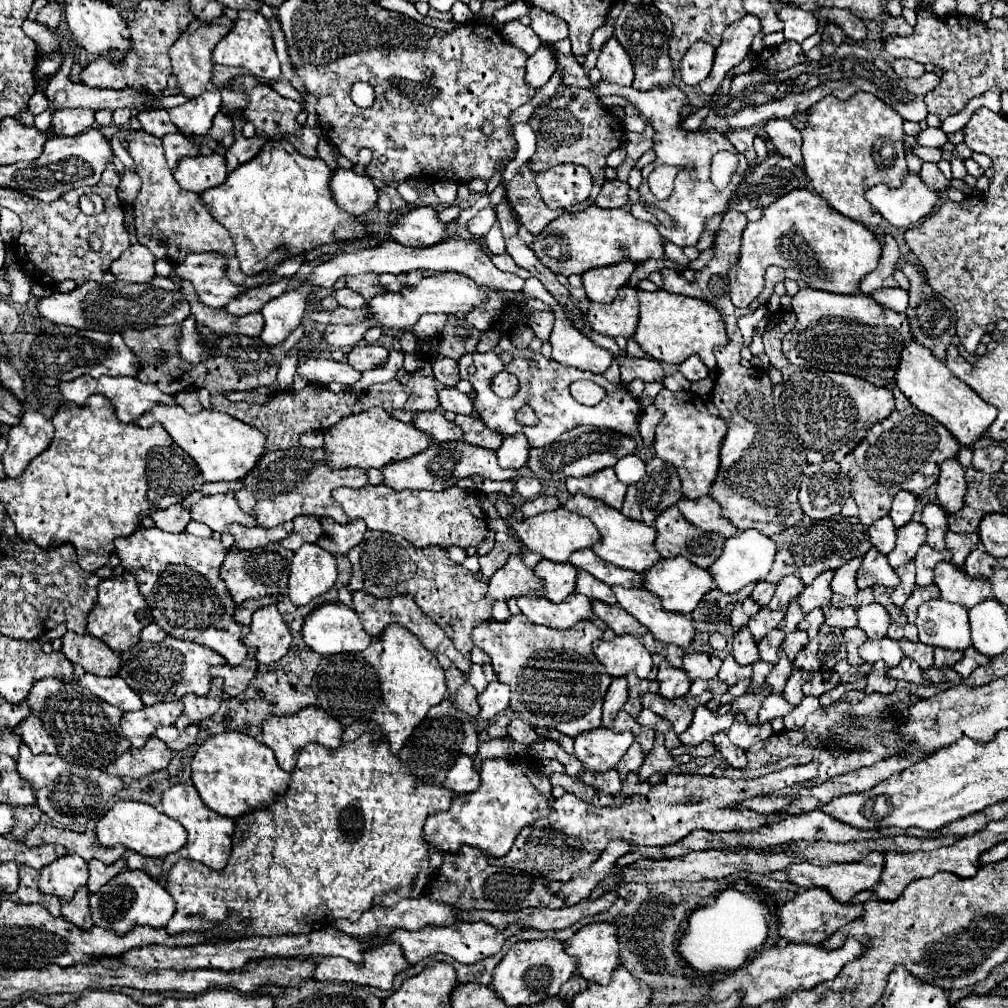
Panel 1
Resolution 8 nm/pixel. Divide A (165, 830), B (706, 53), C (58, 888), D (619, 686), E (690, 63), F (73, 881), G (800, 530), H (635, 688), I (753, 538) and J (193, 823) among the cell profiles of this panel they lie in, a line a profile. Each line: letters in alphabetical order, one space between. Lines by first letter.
A
B E
C F
D
G
H
I
J

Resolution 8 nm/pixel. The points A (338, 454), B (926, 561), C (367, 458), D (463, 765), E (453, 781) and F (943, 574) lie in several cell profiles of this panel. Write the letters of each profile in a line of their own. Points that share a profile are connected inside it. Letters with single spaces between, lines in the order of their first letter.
A C
B
D E
F

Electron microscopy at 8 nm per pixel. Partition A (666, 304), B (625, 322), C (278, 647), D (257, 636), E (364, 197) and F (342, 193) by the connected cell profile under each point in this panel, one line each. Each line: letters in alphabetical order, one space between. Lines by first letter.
A
B
C D
E F

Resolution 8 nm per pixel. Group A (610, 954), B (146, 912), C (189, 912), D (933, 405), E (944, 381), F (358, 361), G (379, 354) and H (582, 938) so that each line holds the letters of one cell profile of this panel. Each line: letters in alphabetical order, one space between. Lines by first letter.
A H
B
C
D E
F G

